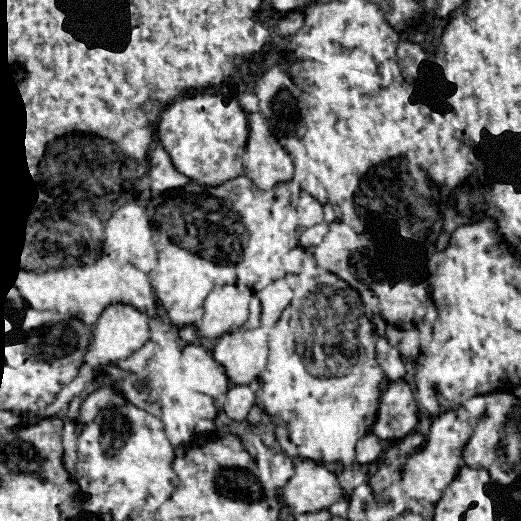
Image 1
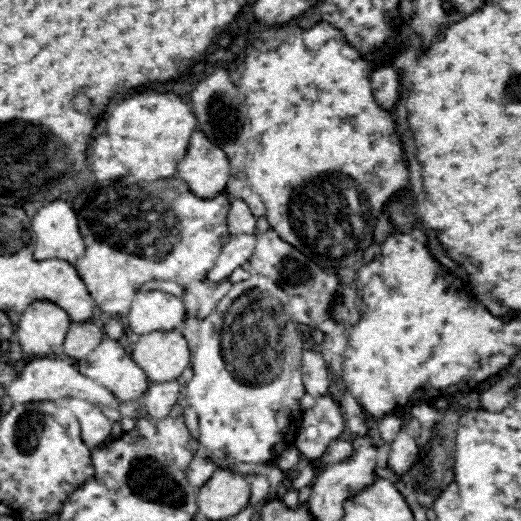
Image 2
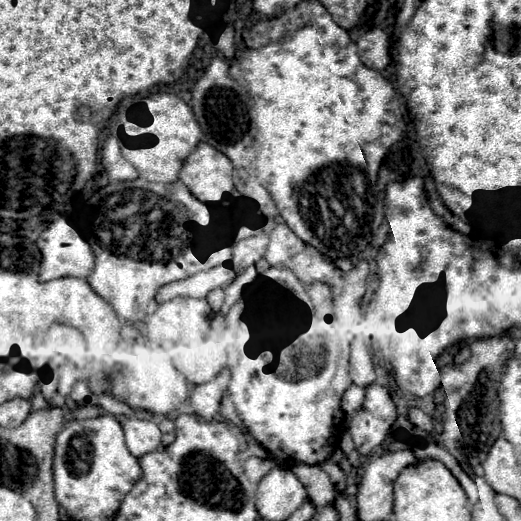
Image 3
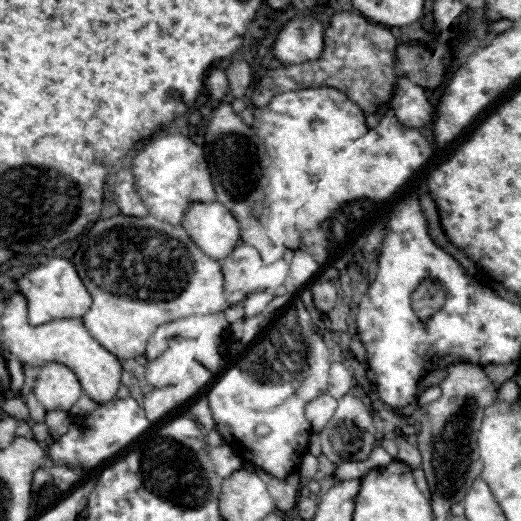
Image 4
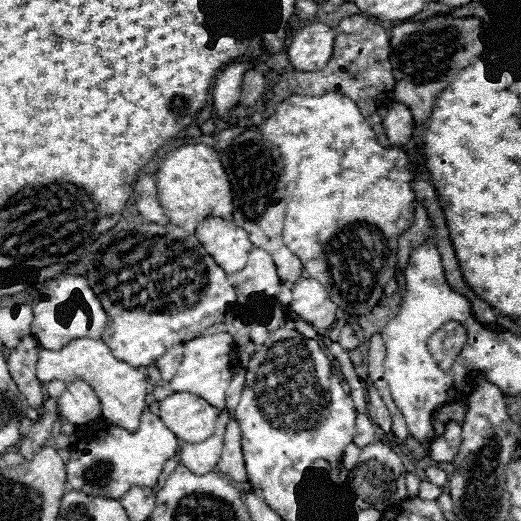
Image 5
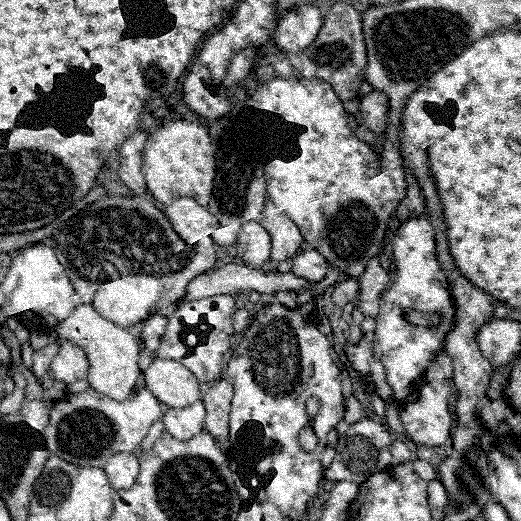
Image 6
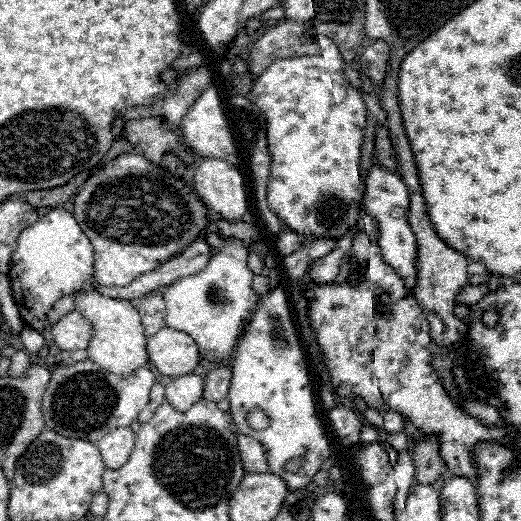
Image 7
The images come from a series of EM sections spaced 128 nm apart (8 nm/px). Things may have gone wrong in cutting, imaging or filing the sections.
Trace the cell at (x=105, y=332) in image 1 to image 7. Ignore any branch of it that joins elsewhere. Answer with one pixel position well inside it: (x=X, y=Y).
(x=72, y=332)

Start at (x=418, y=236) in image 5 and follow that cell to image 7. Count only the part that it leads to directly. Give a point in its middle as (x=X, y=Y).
(x=383, y=145)

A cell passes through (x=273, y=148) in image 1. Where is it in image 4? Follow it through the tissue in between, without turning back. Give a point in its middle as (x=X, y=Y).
(x=210, y=225)

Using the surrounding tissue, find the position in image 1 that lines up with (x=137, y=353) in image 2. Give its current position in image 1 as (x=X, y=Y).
(x=213, y=354)

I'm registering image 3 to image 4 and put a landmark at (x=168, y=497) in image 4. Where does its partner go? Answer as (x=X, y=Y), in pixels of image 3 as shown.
(x=206, y=504)

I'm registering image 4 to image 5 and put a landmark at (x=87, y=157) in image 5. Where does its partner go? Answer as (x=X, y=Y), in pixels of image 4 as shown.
(x=73, y=141)

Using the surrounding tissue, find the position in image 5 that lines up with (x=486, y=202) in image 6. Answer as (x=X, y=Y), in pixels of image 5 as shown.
(x=488, y=222)

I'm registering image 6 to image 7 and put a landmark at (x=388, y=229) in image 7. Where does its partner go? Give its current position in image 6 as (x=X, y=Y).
(x=414, y=268)

